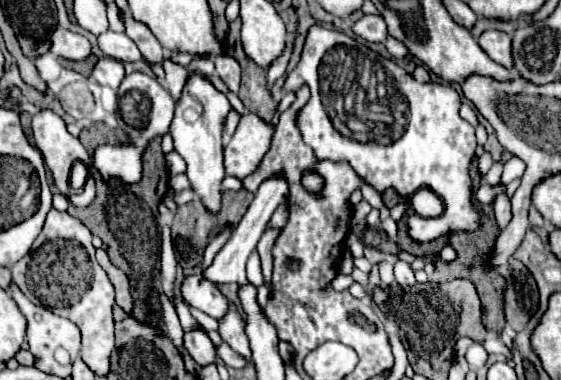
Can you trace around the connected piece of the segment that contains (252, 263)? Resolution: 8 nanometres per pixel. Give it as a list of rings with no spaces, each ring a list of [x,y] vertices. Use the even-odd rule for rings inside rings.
[[[254,251],[254,253],[250,255],[250,259],[248,259],[246,273],[248,273],[248,281],[254,283],[254,287],[258,287],[258,275],[262,275],[262,271],[260,271],[260,257],[258,257],[256,251]]]

